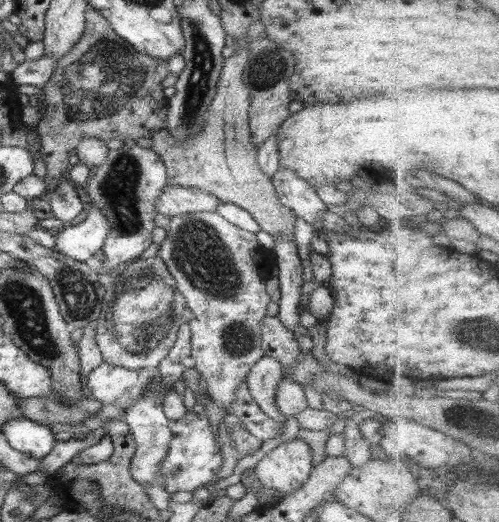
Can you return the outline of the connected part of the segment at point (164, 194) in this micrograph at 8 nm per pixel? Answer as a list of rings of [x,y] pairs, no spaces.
[[[167,184],[156,197],[154,206],[156,212],[173,217],[186,213],[216,211],[220,203],[221,200],[218,200],[214,194],[206,194],[197,188]]]

